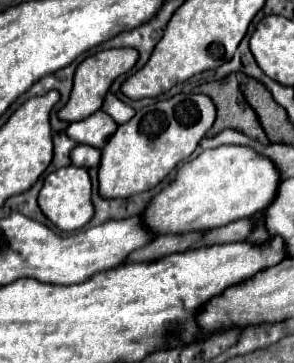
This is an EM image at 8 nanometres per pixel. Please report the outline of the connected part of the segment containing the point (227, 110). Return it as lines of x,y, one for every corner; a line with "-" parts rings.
227,75
221,81
199,85
195,91
209,95
217,107
217,119
209,129
207,137
215,137
223,129
239,129
263,145
269,143
257,115
253,113
251,105
247,105
247,99
243,97
235,75

